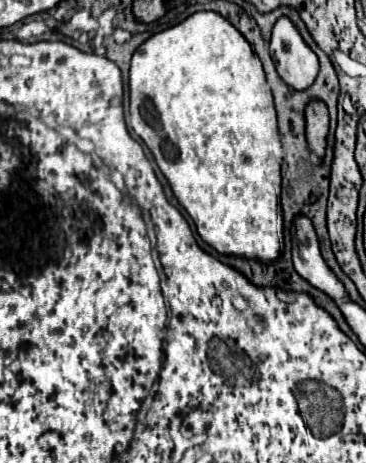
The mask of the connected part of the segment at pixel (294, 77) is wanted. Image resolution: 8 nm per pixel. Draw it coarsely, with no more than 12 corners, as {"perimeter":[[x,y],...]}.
{"perimeter":[[295,25],[273,27],[271,57],[279,77],[305,91],[319,73],[317,55]]}

